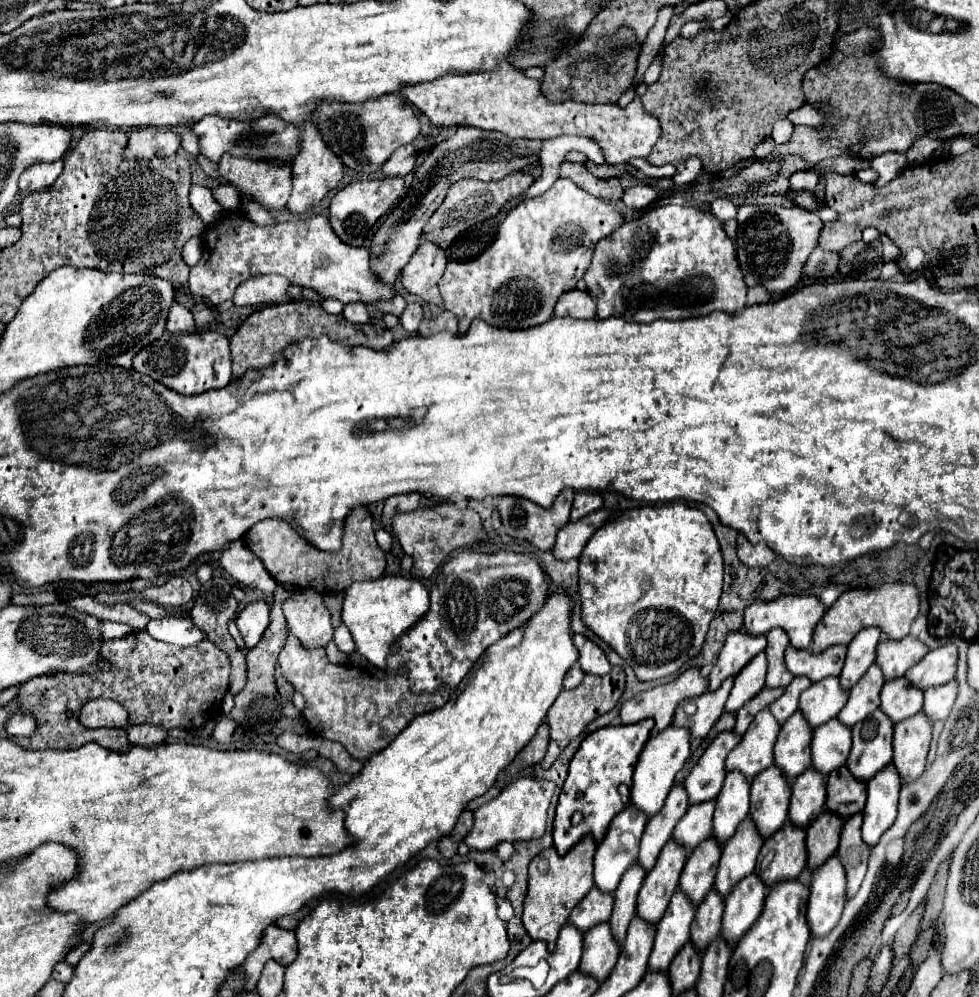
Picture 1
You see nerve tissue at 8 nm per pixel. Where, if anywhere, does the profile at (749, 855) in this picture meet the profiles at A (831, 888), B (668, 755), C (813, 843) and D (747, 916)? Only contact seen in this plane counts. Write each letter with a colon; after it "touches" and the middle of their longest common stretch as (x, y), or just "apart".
A: apart
B: apart
C: apart
D: touches (738, 881)

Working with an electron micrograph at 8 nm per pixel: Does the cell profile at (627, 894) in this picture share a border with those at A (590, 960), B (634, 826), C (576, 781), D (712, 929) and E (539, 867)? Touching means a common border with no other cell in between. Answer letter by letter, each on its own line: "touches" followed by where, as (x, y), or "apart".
A: touches (613, 934)
B: touches (622, 875)
C: apart
D: apart
E: apart

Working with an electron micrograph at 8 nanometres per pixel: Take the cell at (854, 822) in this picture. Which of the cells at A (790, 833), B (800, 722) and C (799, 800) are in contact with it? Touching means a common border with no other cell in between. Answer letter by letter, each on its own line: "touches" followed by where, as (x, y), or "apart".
A: apart
B: apart
C: apart

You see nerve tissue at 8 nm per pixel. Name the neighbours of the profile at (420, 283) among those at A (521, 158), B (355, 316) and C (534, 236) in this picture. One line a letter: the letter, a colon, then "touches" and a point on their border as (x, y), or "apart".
A: touches (412, 255)
B: apart
C: touches (441, 278)

